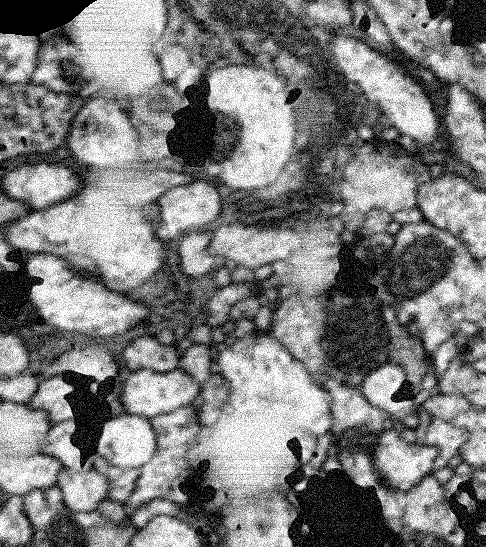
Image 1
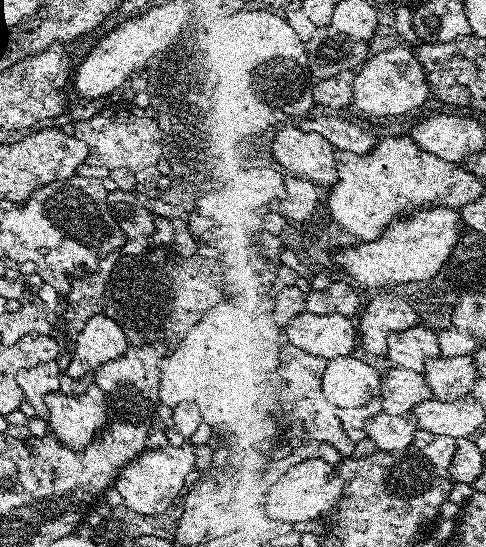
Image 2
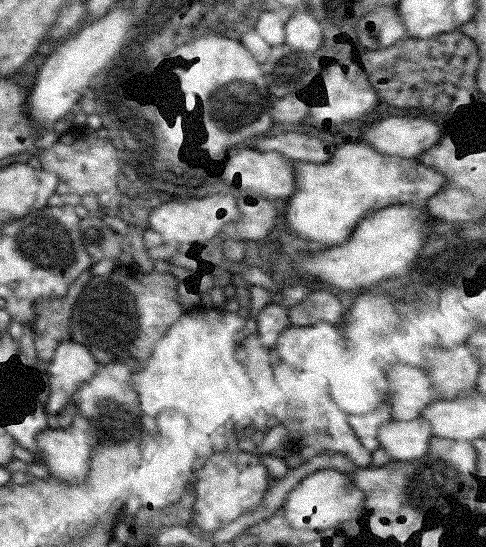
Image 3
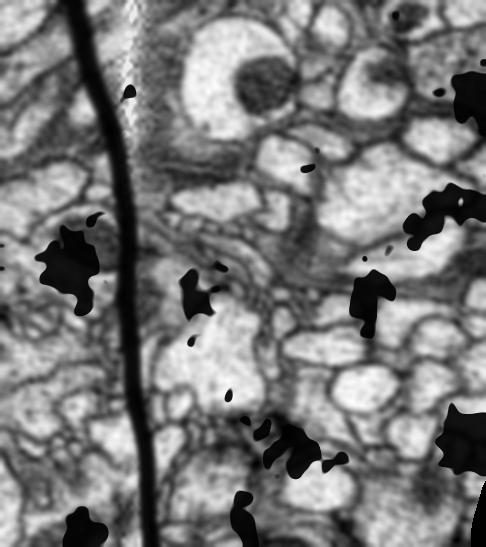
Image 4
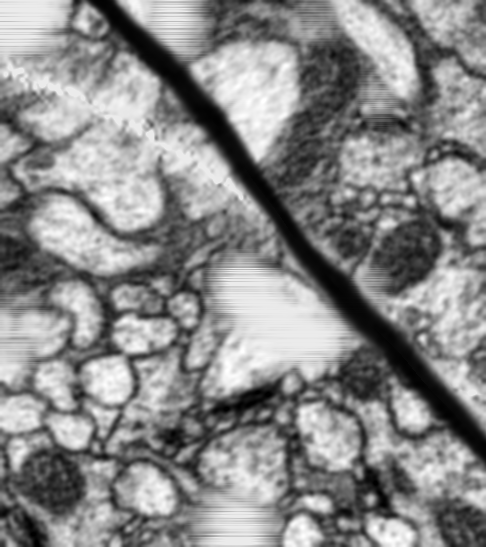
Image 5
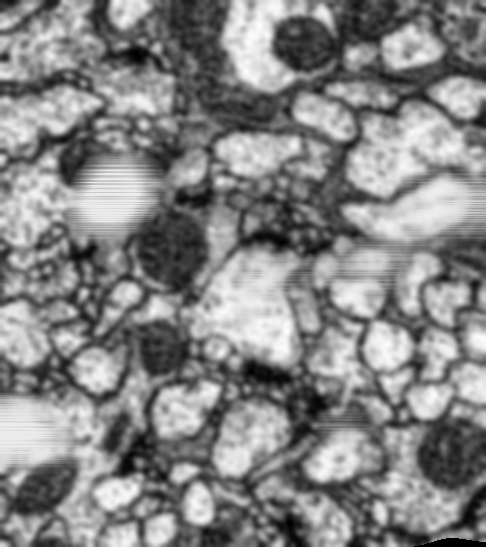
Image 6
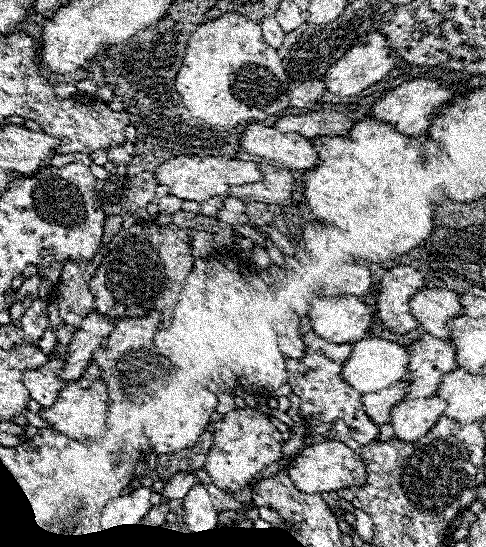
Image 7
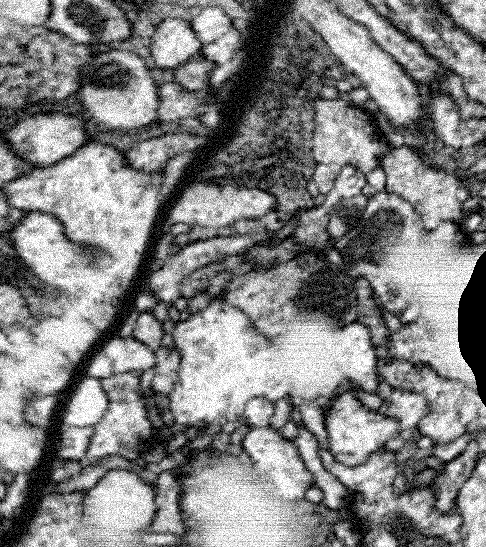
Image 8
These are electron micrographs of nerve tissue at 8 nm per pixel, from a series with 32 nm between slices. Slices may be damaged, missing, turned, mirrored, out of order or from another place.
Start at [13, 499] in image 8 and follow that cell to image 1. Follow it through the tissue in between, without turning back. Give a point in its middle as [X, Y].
[11, 527]

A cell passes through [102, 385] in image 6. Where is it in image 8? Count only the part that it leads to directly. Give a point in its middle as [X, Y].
[352, 433]

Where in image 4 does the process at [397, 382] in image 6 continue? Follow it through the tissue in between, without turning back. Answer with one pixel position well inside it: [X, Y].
[368, 429]

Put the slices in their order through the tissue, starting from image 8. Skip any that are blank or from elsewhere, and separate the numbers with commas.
8, 4, 1, 2, 3, 5, 6, 7

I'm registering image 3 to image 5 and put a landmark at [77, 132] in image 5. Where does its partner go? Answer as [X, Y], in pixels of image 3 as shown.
[375, 150]

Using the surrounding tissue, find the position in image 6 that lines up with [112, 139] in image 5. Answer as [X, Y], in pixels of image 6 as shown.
[408, 112]

